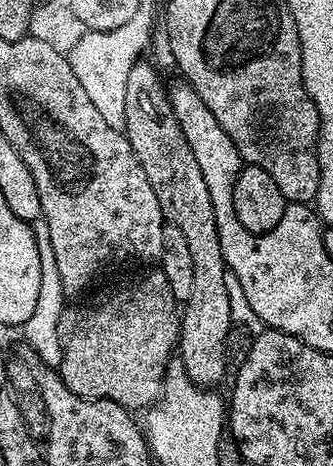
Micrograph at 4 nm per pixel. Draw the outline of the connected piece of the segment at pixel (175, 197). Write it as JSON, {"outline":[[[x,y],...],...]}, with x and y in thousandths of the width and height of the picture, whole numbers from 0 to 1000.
{"outline":[[[432,124],[411,129],[390,150],[390,167],[378,167],[378,253],[366,281],[384,294],[390,313],[462,408],[462,418],[474,425],[474,442],[486,451],[495,474],[547,494],[547,504],[559,511],[583,601],[574,607],[571,635],[547,652],[535,768],[559,803],[583,822],[637,837],[652,830],[646,824],[670,820],[673,796],[685,790],[685,710],[697,704],[697,635],[685,629],[691,592],[667,554],[667,528],[655,519],[655,485],[643,476],[643,442],[631,442],[631,412],[619,399],[619,386],[607,382],[607,369],[595,365],[583,322],[571,322],[535,270],[535,253],[523,253],[523,236],[505,217],[495,174],[480,174],[465,142],[441,137],[438,131],[441,127]]]}

